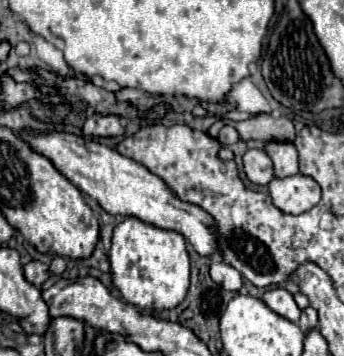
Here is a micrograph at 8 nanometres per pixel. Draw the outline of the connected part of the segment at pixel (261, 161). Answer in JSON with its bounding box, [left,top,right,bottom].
[244,150,274,186]

